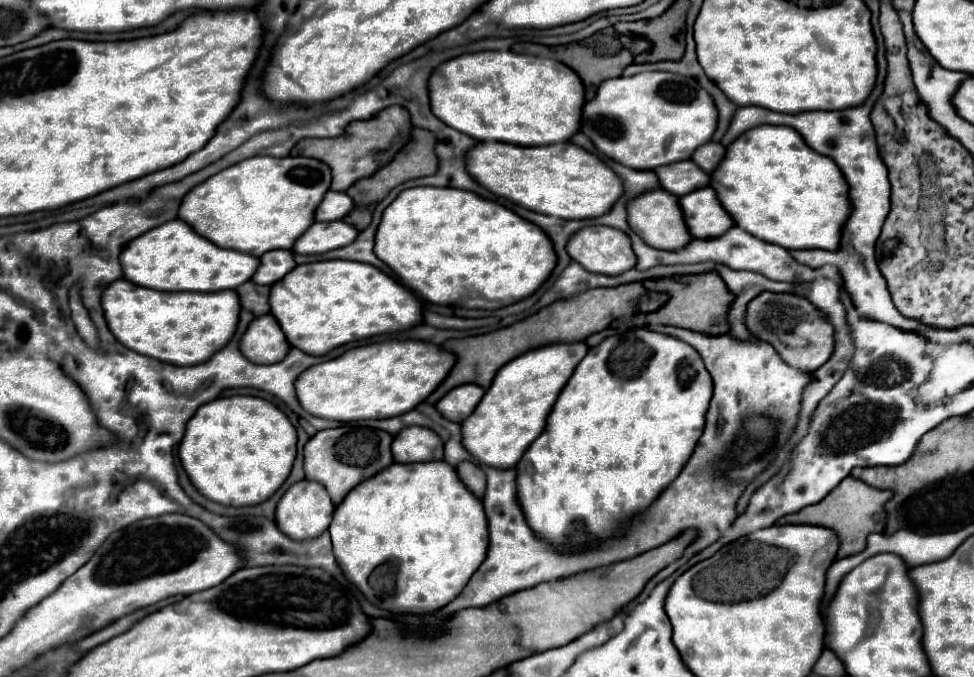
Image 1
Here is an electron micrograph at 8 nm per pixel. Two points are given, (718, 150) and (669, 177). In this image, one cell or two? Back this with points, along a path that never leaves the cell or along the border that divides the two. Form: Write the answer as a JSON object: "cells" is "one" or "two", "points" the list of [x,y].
{"cells":"two","points":[[691,159],[698,166],[700,166],[702,170],[705,170],[708,174],[711,175]]}

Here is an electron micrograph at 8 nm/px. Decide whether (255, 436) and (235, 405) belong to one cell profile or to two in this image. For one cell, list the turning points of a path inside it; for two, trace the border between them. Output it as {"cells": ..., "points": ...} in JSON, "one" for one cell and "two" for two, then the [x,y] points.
{"cells":"one","points":[[243,421]]}

